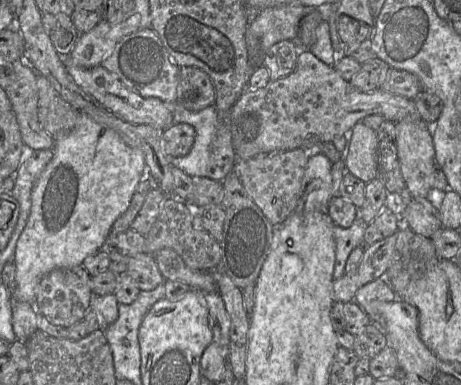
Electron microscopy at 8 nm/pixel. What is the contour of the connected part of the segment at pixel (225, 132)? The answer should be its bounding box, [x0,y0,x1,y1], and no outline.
[167,104,238,181]

